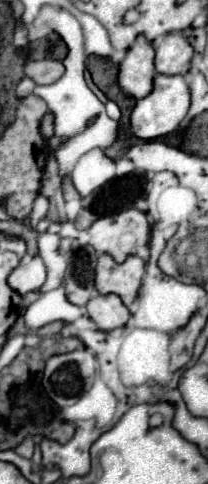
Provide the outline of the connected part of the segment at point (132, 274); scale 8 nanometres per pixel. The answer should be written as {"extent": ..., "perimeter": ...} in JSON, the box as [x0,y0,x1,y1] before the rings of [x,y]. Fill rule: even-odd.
{"extent":[95,254,145,306],"perimeter":[[[103,254],[95,268],[95,288],[99,294],[117,294],[125,306],[137,296],[141,276],[145,272],[145,262],[139,256],[129,256],[123,264],[115,264],[111,256]]]}

